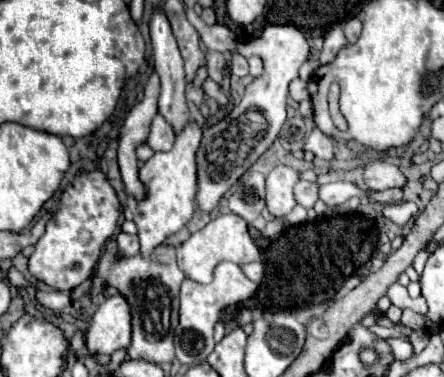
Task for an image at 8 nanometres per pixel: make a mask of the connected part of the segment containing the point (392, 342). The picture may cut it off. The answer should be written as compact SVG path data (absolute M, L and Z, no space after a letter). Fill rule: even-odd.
M385 338L385 342L391 346L395 360L407 360L413 354L413 348L409 344L409 340L405 338Z

